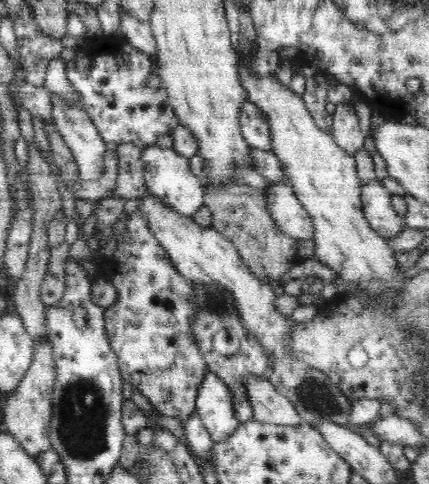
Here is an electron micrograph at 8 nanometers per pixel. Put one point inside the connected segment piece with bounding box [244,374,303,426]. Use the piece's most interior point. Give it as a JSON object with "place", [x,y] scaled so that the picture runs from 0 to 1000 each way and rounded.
{"place":[625,837]}

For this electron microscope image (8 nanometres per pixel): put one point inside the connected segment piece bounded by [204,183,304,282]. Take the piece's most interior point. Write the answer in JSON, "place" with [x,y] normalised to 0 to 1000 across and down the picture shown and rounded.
{"place":[555,438]}

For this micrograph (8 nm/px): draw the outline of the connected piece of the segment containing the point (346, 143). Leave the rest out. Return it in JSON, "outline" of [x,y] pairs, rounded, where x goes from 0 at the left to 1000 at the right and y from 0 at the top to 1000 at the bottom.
{"outline":[[[786,219],[776,236],[772,260],[774,281],[788,302],[807,316],[825,322],[830,312],[848,302],[853,273],[839,267],[834,242],[823,219]]]}

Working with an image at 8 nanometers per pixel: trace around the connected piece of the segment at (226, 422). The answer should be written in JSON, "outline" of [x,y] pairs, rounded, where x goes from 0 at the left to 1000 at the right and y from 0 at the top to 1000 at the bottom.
{"outline":[[[487,769],[476,779],[455,843],[499,913],[527,913],[562,876],[541,837],[541,808],[503,771]]]}

